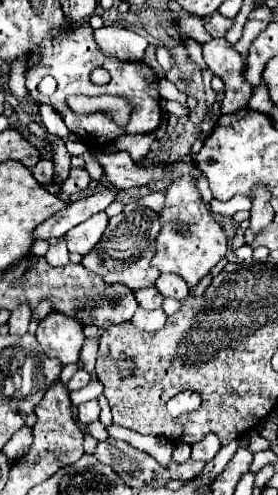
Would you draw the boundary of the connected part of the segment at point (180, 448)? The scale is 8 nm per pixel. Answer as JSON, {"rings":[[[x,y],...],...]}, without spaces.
{"rings":[[[175,443],[175,445],[173,445],[173,459],[175,459],[177,463],[187,461],[189,455],[191,455],[191,445],[187,445],[187,443]]]}

